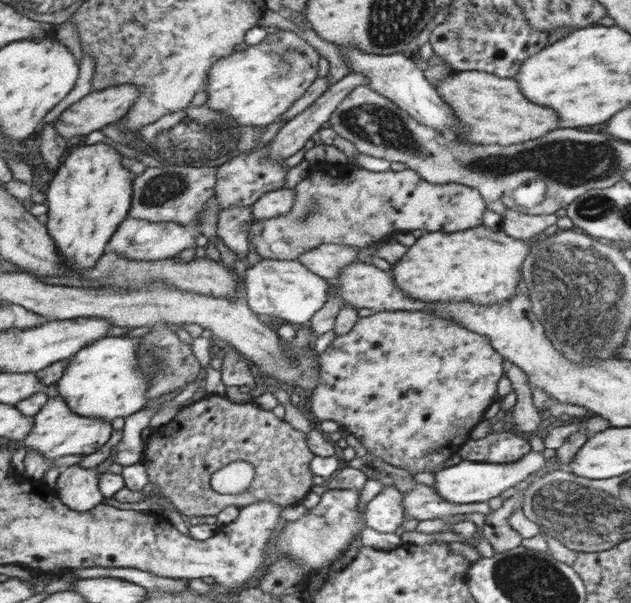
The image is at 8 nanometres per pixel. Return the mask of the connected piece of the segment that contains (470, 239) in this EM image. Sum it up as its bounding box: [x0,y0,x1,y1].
[393,224,529,302]

